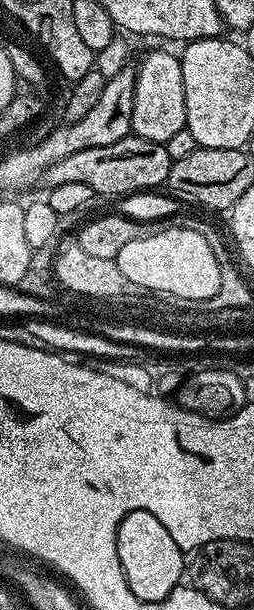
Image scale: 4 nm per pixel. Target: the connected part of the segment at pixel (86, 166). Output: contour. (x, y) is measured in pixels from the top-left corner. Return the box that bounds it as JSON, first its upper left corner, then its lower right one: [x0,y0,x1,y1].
[41,134,170,196]

